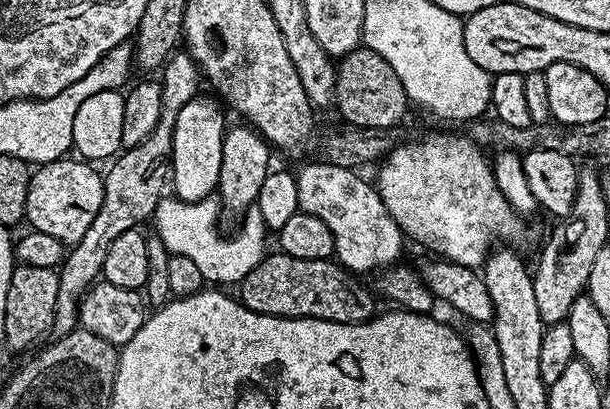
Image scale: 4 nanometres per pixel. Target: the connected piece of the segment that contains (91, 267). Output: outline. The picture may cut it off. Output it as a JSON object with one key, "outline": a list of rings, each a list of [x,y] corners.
{"outline":[[[177,51],[165,62],[159,80],[163,91],[163,111],[155,131],[143,139],[135,147],[125,149],[110,164],[109,174],[104,174],[105,190],[103,203],[99,207],[99,215],[91,222],[91,227],[66,252],[64,261],[59,266],[59,299],[57,300],[57,314],[53,320],[52,332],[57,337],[65,337],[72,329],[79,325],[79,302],[85,295],[85,290],[101,277],[103,259],[107,259],[107,247],[123,231],[131,231],[144,226],[144,221],[154,216],[161,198],[166,196],[167,182],[171,177],[171,162],[173,132],[179,111],[183,105],[197,96],[197,77],[199,81],[199,66],[194,63],[188,52]]]}

